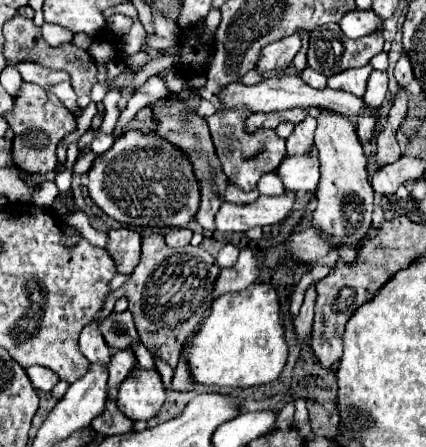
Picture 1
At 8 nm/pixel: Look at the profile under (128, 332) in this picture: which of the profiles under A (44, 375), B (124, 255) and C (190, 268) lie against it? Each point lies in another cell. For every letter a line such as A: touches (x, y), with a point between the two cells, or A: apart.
A: apart
B: apart
C: touches (134, 322)

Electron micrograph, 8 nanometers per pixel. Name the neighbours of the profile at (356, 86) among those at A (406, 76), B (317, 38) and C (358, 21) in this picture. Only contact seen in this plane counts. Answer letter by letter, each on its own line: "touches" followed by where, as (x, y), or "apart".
A: apart
B: touches (347, 70)
C: apart

